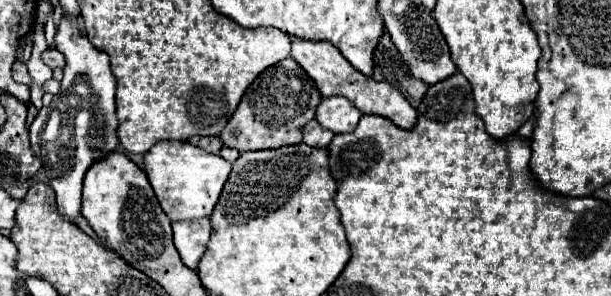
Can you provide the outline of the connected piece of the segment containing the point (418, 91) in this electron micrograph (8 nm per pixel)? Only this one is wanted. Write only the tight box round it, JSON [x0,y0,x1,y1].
[373,32,429,108]

